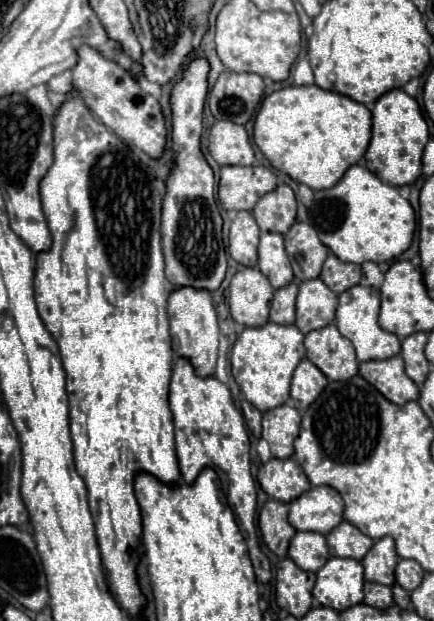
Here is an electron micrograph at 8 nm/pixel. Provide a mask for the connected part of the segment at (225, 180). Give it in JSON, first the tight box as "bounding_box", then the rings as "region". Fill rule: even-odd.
{"bounding_box":[218,166,276,210],"region":[[[224,166],[220,172],[218,198],[224,210],[252,210],[252,206],[276,188],[274,170],[266,166]]]}

